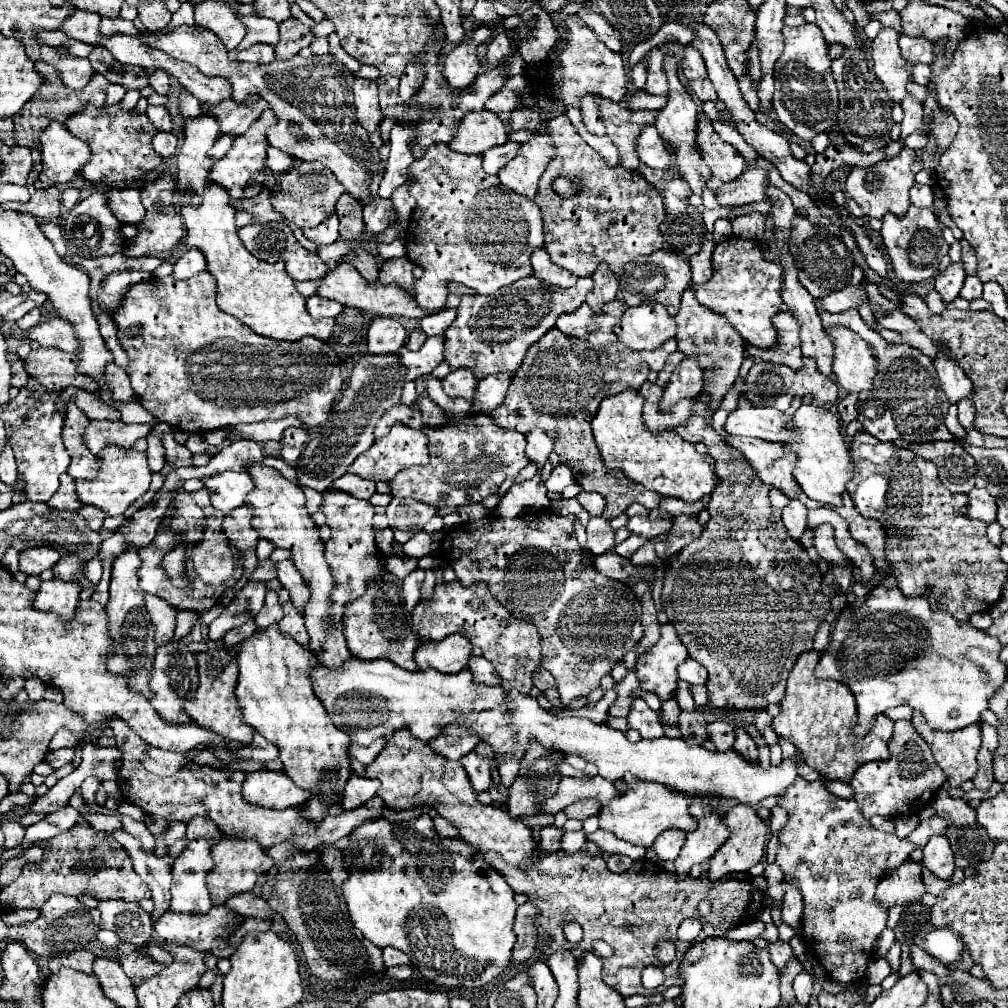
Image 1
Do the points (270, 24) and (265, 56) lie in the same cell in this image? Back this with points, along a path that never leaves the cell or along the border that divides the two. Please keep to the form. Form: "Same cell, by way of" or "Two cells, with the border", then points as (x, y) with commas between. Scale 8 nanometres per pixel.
Two cells, with the border (238, 51), (250, 48), (251, 46), (259, 43), (271, 45), (273, 48), (275, 48)

